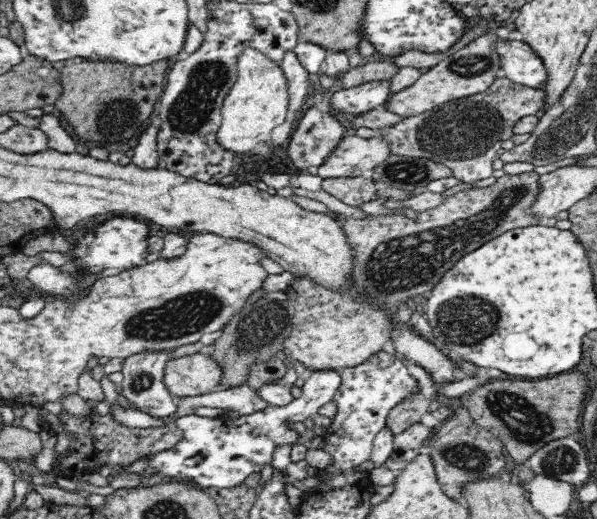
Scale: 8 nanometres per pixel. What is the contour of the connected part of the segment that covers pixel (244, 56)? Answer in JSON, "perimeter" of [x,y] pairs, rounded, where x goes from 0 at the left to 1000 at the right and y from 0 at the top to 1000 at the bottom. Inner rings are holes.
{"perimeter":[[[410,92],[397,112],[397,156],[385,168],[370,208],[370,245],[363,274],[395,297],[422,297],[427,279],[451,272],[454,252],[481,225],[484,162],[464,119],[427,92]]]}

